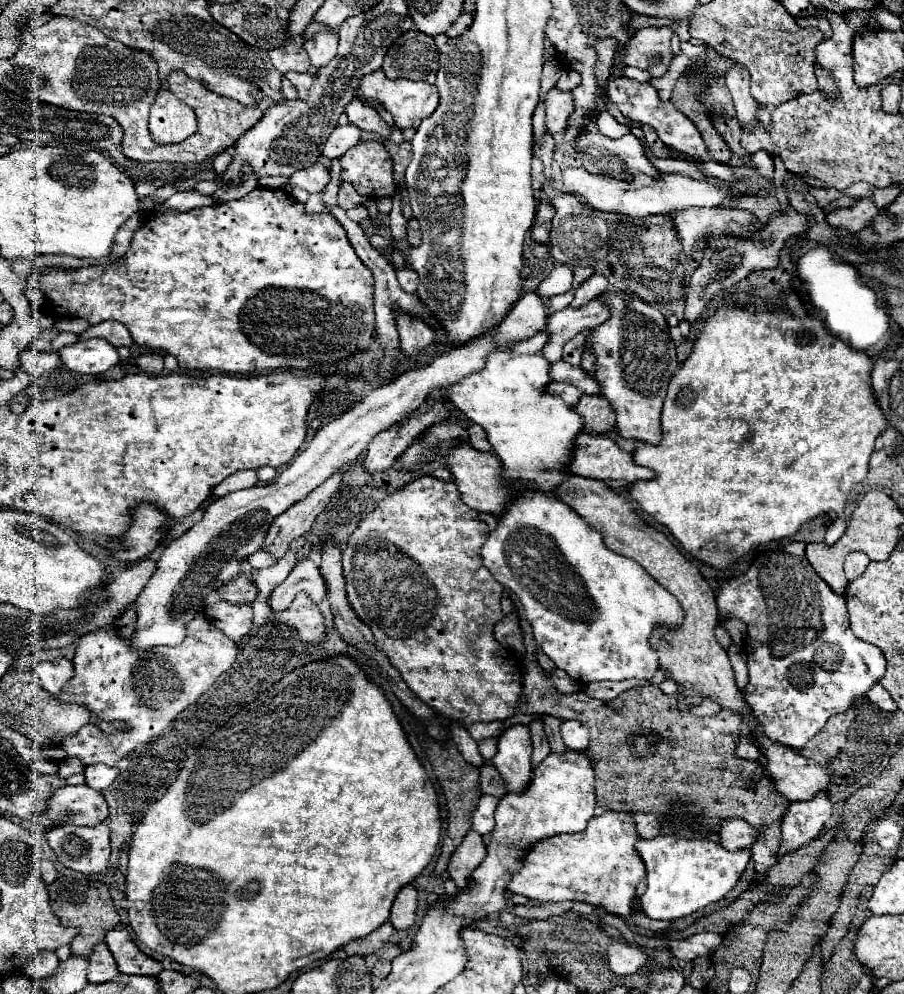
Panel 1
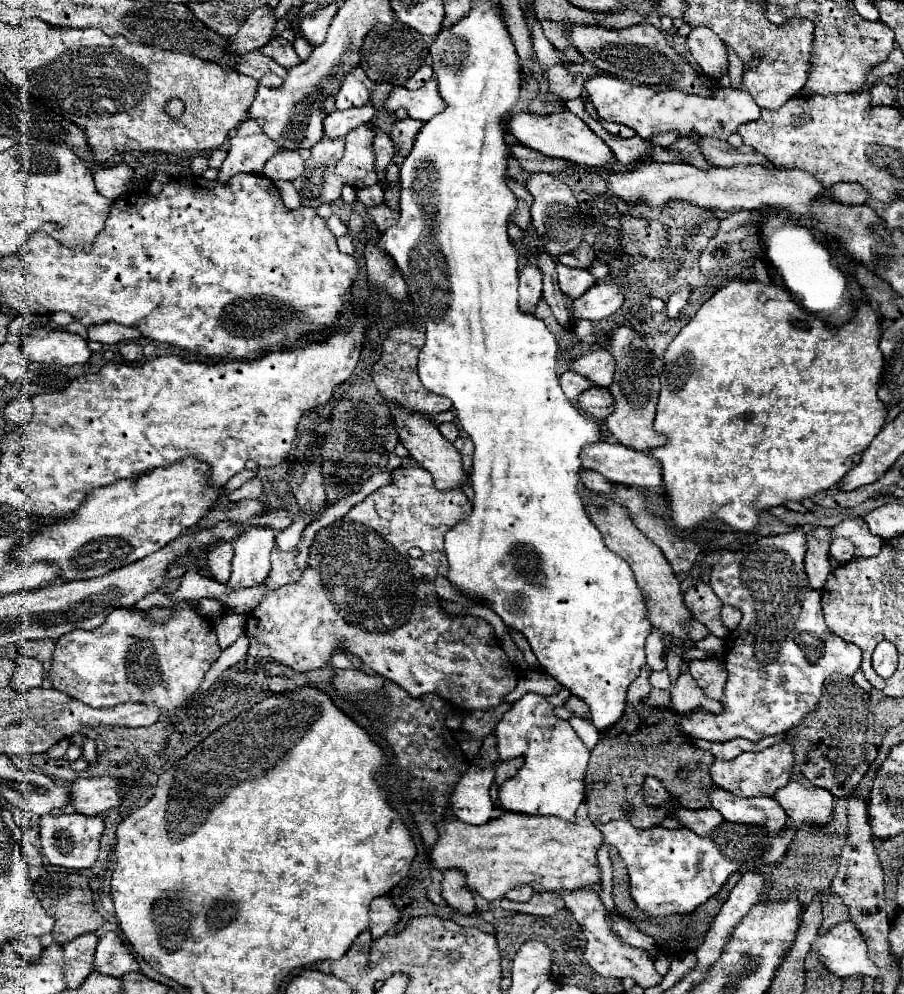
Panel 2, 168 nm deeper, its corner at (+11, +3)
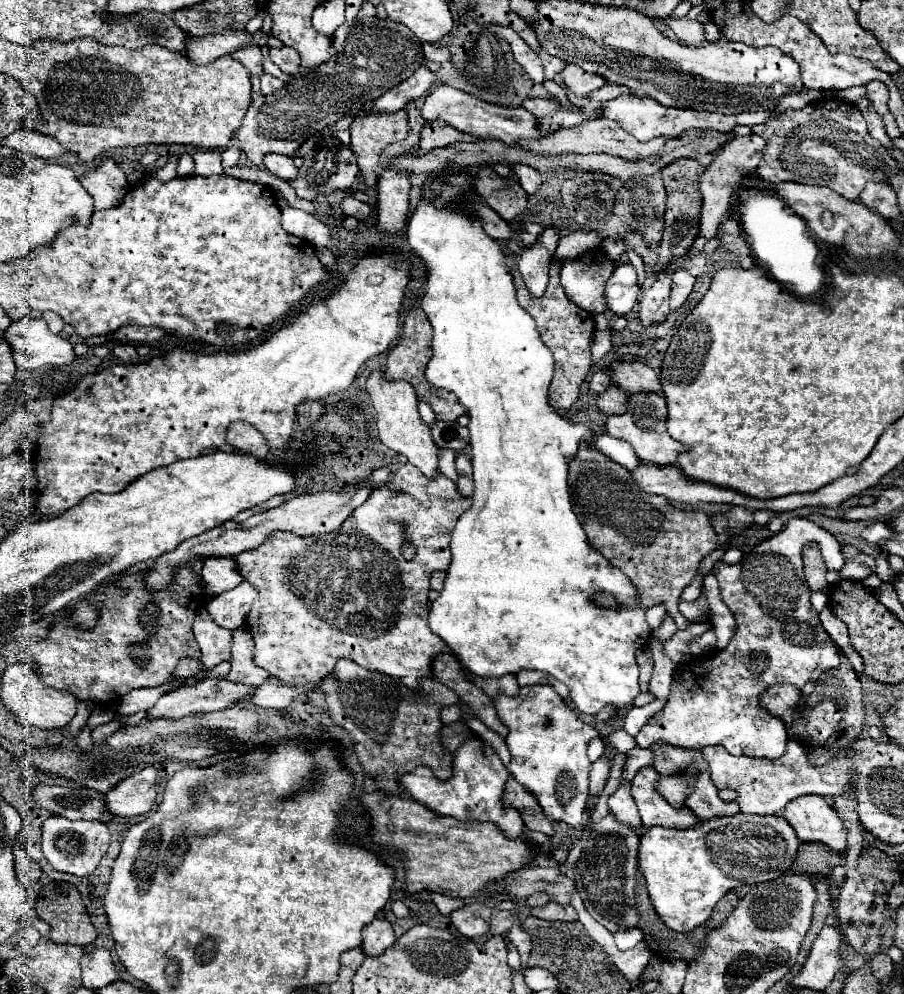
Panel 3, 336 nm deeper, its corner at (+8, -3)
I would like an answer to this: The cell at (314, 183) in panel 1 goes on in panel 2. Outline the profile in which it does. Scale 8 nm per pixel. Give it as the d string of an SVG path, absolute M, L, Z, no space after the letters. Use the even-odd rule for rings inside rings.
M278 152L264 166L264 176L270 180L296 180L304 174L304 160L298 152Z

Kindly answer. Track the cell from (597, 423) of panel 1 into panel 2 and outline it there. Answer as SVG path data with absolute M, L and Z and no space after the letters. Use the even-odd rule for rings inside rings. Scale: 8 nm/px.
M592 386L592 388L584 390L578 396L578 404L586 414L594 416L596 420L606 420L606 416L610 416L614 412L614 398L608 388Z

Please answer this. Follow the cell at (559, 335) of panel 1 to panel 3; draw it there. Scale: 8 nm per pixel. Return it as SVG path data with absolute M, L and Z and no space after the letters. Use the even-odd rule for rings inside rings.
M621 264L615 268L611 278L605 286L605 298L613 314L625 316L631 312L639 298L639 284L637 284L637 272L631 264Z

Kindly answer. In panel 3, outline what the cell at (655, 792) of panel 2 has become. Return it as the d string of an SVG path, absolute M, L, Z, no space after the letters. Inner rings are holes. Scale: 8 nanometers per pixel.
M645 766L641 768L633 782L631 782L631 796L637 804L641 822L645 828L651 826L663 826L663 828L691 828L695 826L699 820L695 818L693 812L689 812L687 808L671 808L669 802L665 802L659 794L655 794L653 784L659 780L659 774L651 768Z

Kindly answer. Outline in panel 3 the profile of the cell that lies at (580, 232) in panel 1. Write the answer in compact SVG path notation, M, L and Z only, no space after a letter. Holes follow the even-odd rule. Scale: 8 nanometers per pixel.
M513 164L511 168L513 168L519 184L523 186L523 190L525 190L527 194L537 192L537 188L539 188L539 184L541 184L541 178L539 178L539 172L537 172L535 168L523 166L523 164Z

